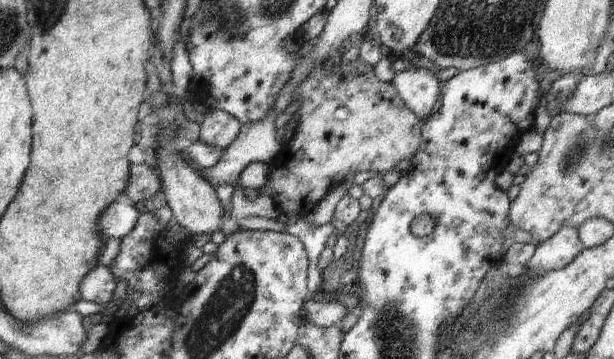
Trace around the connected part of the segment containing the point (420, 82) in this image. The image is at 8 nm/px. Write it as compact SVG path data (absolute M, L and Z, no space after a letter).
M423 68L397 72L391 81L399 97L419 118L426 120L439 99L439 80Z

